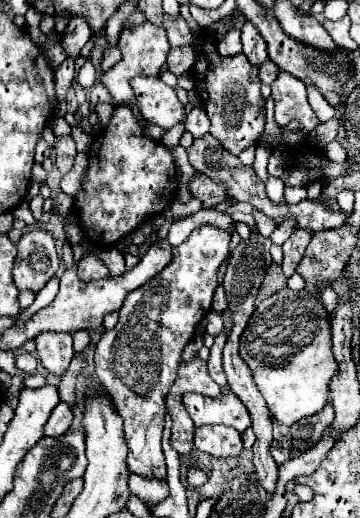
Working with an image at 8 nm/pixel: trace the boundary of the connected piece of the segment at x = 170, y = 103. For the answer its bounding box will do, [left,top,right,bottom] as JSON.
[132,77,184,129]

